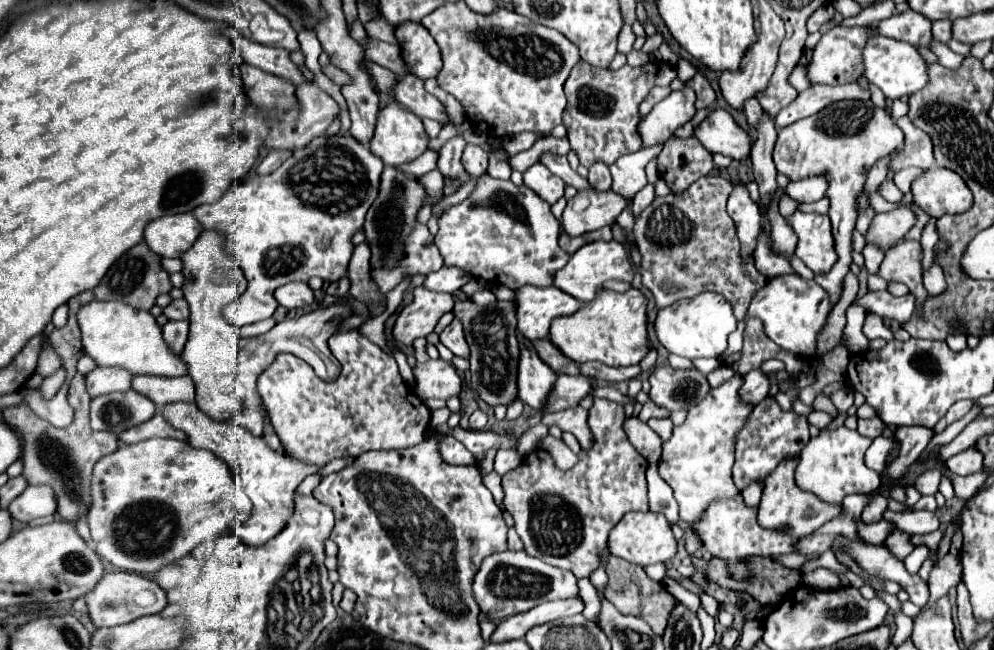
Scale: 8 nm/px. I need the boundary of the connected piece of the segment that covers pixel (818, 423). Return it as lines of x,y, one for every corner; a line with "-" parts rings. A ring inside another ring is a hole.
818,410
810,413
807,419
810,424
814,424
816,428
822,430
828,428
828,424
832,422
833,417
824,411

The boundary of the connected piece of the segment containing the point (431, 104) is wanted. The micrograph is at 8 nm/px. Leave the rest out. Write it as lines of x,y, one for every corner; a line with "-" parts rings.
410,74
398,82
396,100
400,104
404,104
406,108
410,108
410,112
414,112
420,118
432,118
432,120
440,122
442,126
452,124
444,104
436,96
428,94
424,90
424,80
420,80
414,74

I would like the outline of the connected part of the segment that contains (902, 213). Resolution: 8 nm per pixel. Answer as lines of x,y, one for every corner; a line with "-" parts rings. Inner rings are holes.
902,204
884,214
876,214
868,232
864,234
866,244
874,244
886,252
894,248
900,240
904,240
904,236
910,232
910,228
916,222
918,216
912,212
908,204

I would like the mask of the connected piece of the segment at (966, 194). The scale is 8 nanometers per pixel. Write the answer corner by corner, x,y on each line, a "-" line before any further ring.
932,168
912,182
912,200
930,216
960,214
972,206
972,192
956,172

